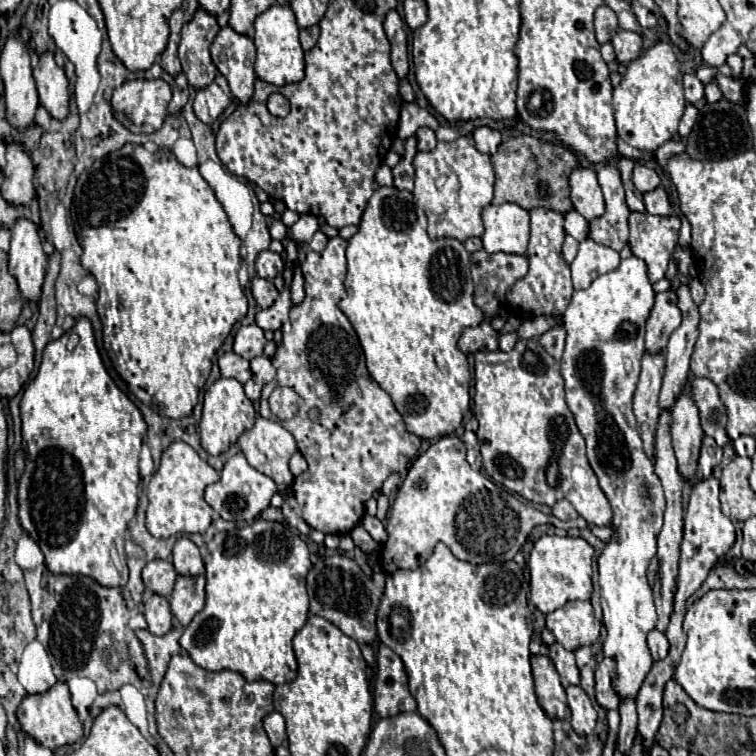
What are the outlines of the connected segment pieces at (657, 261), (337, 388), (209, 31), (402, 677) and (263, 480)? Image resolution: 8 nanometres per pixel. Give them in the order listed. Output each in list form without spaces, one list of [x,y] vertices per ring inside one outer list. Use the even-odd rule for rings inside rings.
[[[631,214],[629,216],[629,244],[633,254],[647,264],[649,282],[657,282],[665,278],[667,264],[671,260],[673,248],[679,240],[679,218],[657,218],[645,214]]]
[[[335,236],[329,240],[325,250],[321,252],[309,250],[305,262],[301,264],[301,270],[305,278],[305,300],[301,302],[301,306],[291,308],[289,322],[285,322],[281,328],[283,342],[277,348],[277,356],[273,358],[277,376],[275,382],[263,388],[259,414],[267,420],[275,420],[275,416],[267,408],[267,398],[277,386],[289,386],[305,400],[305,406],[297,412],[295,418],[281,422],[281,426],[293,434],[299,452],[309,464],[309,468],[295,478],[295,500],[301,506],[303,518],[311,528],[321,530],[323,534],[343,536],[361,524],[361,518],[365,516],[365,502],[375,492],[381,490],[387,476],[395,472],[403,476],[407,472],[407,466],[417,456],[421,442],[417,436],[407,432],[407,428],[403,426],[403,418],[395,410],[389,394],[369,376],[367,366],[363,364],[365,356],[359,338],[347,316],[337,306],[339,300],[345,298],[345,288],[343,288],[343,280],[347,274],[345,240]],[[311,408],[319,410],[317,424],[313,424],[313,420],[307,414]]]
[[[197,8],[193,20],[183,24],[181,28],[179,60],[183,64],[183,74],[195,88],[205,88],[217,74],[217,68],[209,54],[209,46],[217,32],[217,18],[203,8]]]
[[[379,646],[379,672],[375,680],[375,712],[381,718],[397,716],[401,712],[415,712],[417,702],[413,700],[407,674],[401,658],[387,646]]]
[[[237,452],[237,454],[233,454],[233,456],[225,462],[225,466],[223,466],[223,470],[221,470],[219,482],[207,486],[207,490],[205,490],[205,500],[209,502],[209,506],[211,506],[223,520],[229,520],[229,522],[235,522],[235,524],[243,526],[243,524],[253,522],[253,520],[259,516],[259,512],[269,506],[269,500],[271,500],[271,496],[273,496],[275,492],[277,492],[277,484],[275,484],[269,476],[265,476],[263,472],[259,472],[257,468],[253,468],[253,466],[247,462],[247,458],[245,458],[243,452]]]

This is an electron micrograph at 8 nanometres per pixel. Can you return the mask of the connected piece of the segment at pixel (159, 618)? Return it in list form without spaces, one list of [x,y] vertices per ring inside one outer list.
[[[153,594],[145,602],[145,618],[149,624],[149,632],[155,636],[163,636],[173,628],[173,614],[169,610],[169,602],[165,596]]]

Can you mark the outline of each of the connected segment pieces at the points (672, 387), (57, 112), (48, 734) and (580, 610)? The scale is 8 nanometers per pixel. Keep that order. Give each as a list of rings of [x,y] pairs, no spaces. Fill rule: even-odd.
[[[681,284],[677,290],[677,306],[681,310],[681,326],[669,336],[669,344],[665,348],[665,378],[661,388],[659,406],[673,406],[673,398],[677,398],[677,390],[689,378],[689,358],[693,352],[693,342],[697,340],[697,318],[699,310],[697,304],[691,300],[689,286]]]
[[[43,52],[39,56],[39,64],[33,70],[37,90],[39,90],[39,102],[49,110],[49,114],[57,120],[65,118],[69,114],[69,80],[65,76],[65,70],[57,66],[53,52]]]
[[[57,682],[55,686],[51,686],[47,692],[41,694],[27,694],[17,710],[17,718],[21,722],[21,728],[29,734],[33,734],[33,738],[37,738],[37,742],[41,742],[43,746],[49,748],[57,748],[57,746],[65,746],[65,744],[73,744],[79,738],[83,738],[83,726],[79,722],[77,710],[71,704],[71,694],[65,682]]]
[[[573,600],[547,616],[547,628],[565,650],[591,646],[599,640],[599,622],[593,616],[591,602]]]

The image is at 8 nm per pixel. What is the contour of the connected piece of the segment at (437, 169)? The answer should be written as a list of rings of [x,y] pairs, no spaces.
[[[471,136],[457,138],[453,142],[439,142],[431,152],[417,152],[413,158],[415,188],[413,198],[425,210],[429,220],[429,238],[457,238],[465,242],[471,236],[481,236],[481,210],[493,200],[493,166],[489,154],[481,154],[475,148]]]

